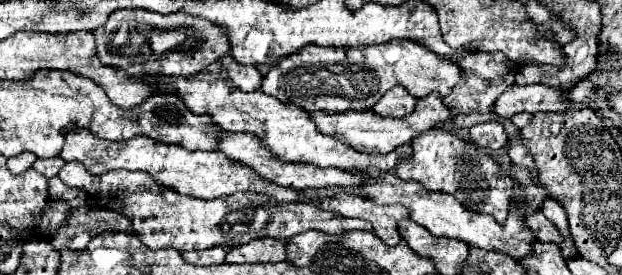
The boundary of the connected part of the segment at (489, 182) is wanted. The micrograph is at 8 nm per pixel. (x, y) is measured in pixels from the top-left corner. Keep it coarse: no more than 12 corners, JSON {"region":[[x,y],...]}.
{"region":[[443,127],[397,175],[505,223],[515,183]]}

